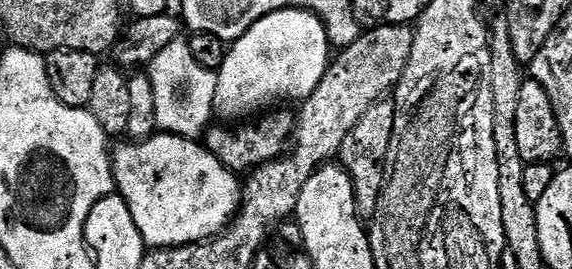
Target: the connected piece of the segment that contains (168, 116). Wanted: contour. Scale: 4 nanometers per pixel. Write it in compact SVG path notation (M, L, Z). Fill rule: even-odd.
M186 40L169 43L149 66L149 76L156 104L156 123L160 130L188 137L200 138L212 124L214 96L217 88L216 71L199 66Z

